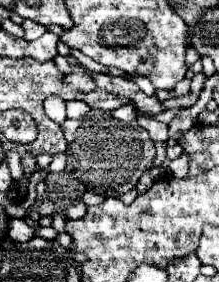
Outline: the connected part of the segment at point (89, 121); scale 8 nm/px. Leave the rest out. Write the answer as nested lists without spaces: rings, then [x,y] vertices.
[[[131,104],[109,112],[91,110],[79,120],[67,118],[61,128],[67,140],[67,168],[95,194],[119,196],[133,190],[155,158],[155,144],[147,130],[137,124],[137,112]]]

